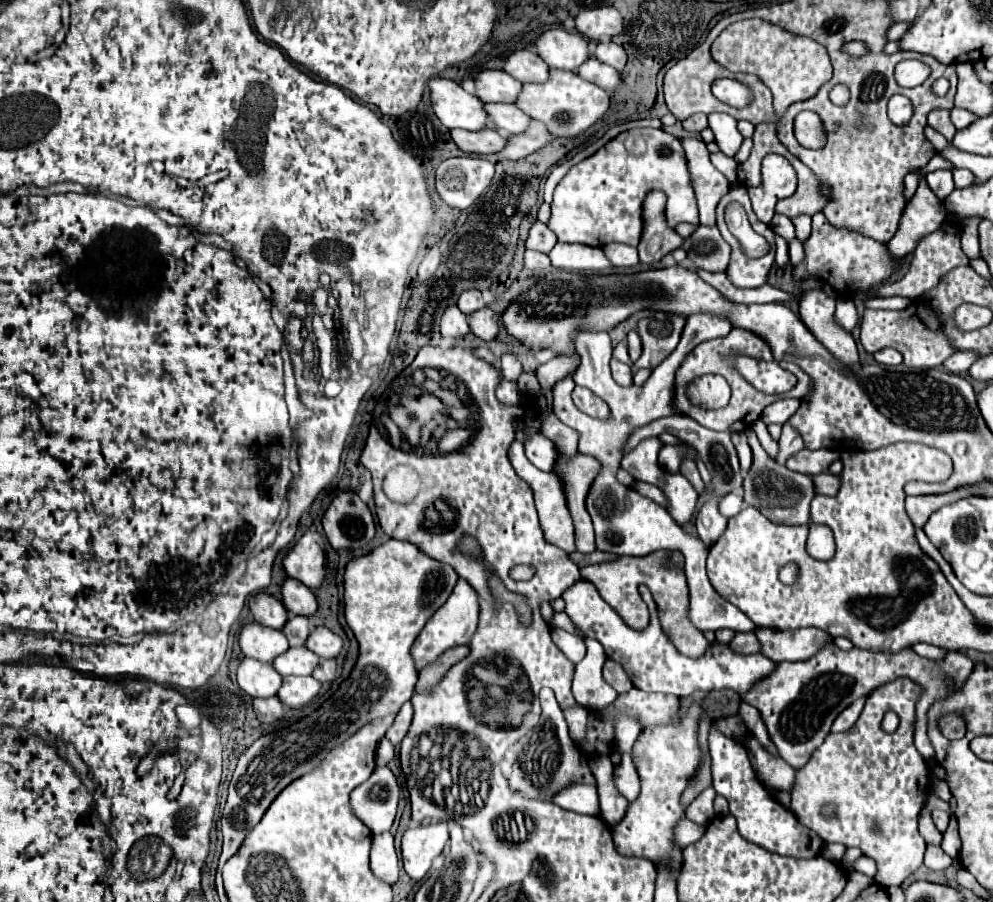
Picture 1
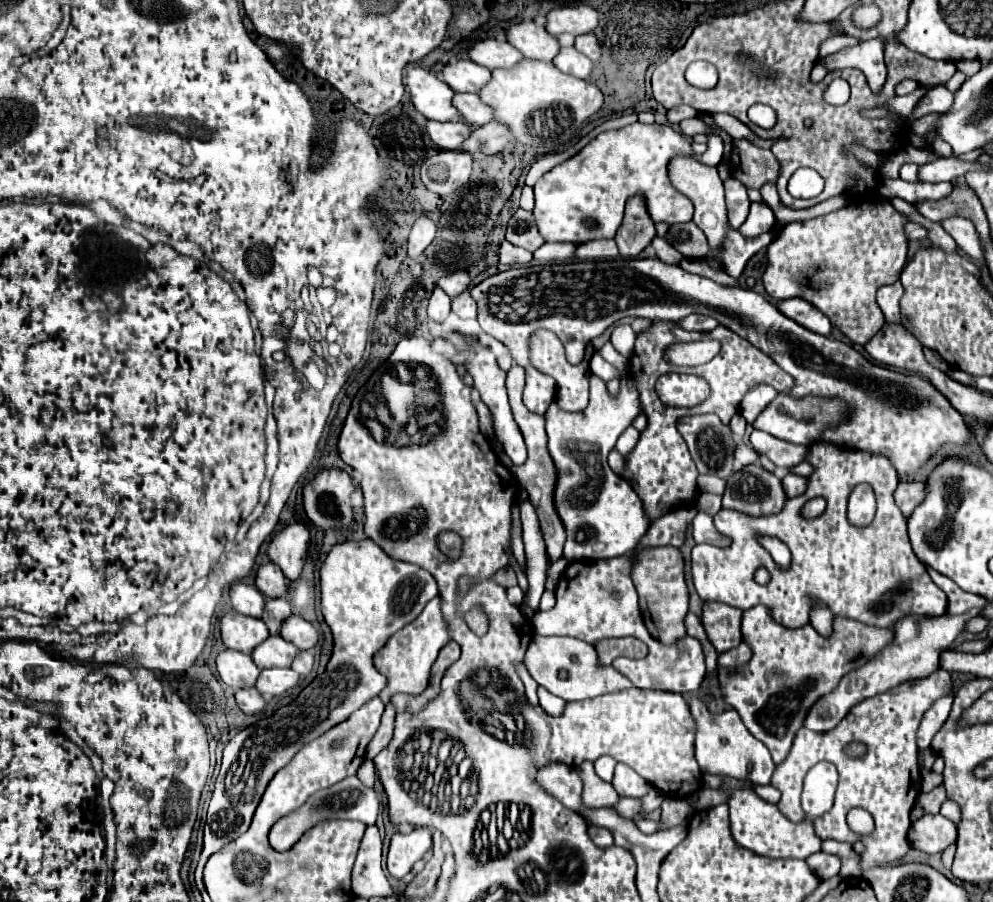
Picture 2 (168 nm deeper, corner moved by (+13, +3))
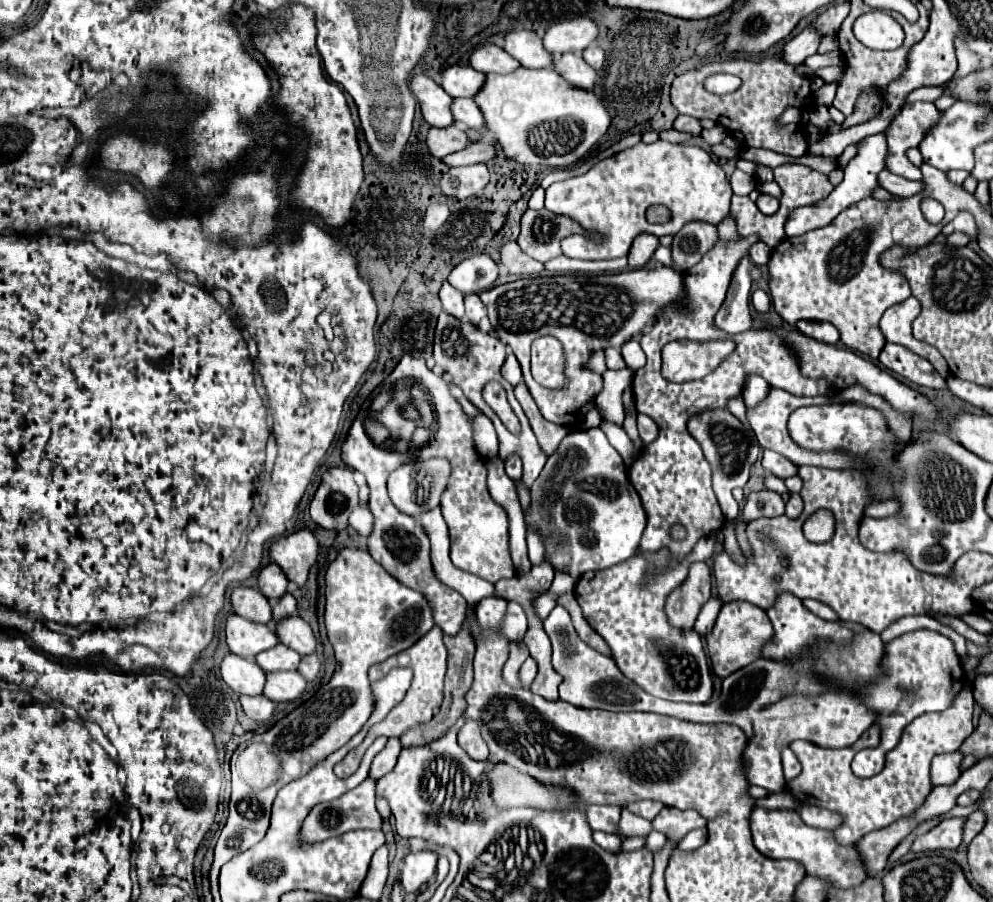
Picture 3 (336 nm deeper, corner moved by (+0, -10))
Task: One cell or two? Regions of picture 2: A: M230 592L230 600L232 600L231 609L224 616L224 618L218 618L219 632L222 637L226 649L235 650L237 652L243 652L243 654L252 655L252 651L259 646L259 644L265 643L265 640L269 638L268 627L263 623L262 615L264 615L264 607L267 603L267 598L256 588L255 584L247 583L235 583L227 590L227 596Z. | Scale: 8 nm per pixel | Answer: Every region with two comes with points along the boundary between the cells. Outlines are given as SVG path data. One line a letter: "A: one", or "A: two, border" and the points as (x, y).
A: two, border (231, 609), (246, 615), (260, 619)

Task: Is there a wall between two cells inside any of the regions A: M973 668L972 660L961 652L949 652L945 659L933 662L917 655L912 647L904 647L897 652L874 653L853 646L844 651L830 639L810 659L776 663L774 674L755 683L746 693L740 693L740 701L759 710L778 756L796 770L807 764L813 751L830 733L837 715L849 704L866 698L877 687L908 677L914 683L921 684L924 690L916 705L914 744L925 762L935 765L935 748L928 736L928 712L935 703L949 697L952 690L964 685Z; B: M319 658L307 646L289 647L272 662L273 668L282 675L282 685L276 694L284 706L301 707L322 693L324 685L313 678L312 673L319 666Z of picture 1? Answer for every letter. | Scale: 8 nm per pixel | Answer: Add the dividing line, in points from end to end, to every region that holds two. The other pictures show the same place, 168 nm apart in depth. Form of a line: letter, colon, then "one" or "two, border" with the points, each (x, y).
A: one
B: two, border (311, 676), (289, 674), (282, 677)

